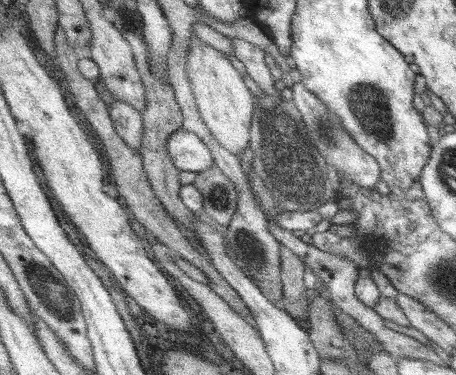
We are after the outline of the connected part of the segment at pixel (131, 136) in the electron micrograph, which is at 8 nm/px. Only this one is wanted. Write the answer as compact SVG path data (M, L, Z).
M116 99L109 111L116 133L132 150L140 152L143 136L143 119L141 113L130 104Z

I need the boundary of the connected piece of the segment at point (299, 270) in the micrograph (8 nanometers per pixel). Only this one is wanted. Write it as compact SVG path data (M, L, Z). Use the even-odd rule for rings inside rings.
M280 246L281 283L283 284L284 310L303 328L307 320L306 286L302 277L305 265L302 260L284 246Z

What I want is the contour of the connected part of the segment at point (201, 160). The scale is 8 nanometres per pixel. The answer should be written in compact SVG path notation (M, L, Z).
M182 128L172 132L166 140L166 151L174 166L181 172L204 172L213 164L213 157L208 146L198 136Z

